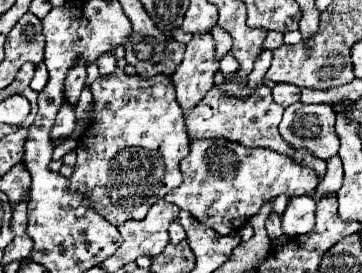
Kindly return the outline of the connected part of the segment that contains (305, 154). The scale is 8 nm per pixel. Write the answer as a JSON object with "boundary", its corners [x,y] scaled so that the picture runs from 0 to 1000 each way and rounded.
{"boundary":[[[591,311],[541,392],[508,407],[508,443],[514,443],[514,487],[525,509],[619,509],[619,516],[663,524],[674,538],[751,546],[751,553],[768,553],[779,568],[807,575],[829,604],[862,612],[878,634],[878,648],[890,656],[901,641],[901,590],[878,582],[873,568],[862,568],[845,546],[801,538],[773,502],[768,451],[773,451],[779,414],[785,414],[785,392],[757,377],[740,319],[707,326],[707,348],[696,348],[696,363],[680,370],[680,363],[630,363],[624,348],[608,348],[608,319]]]}

